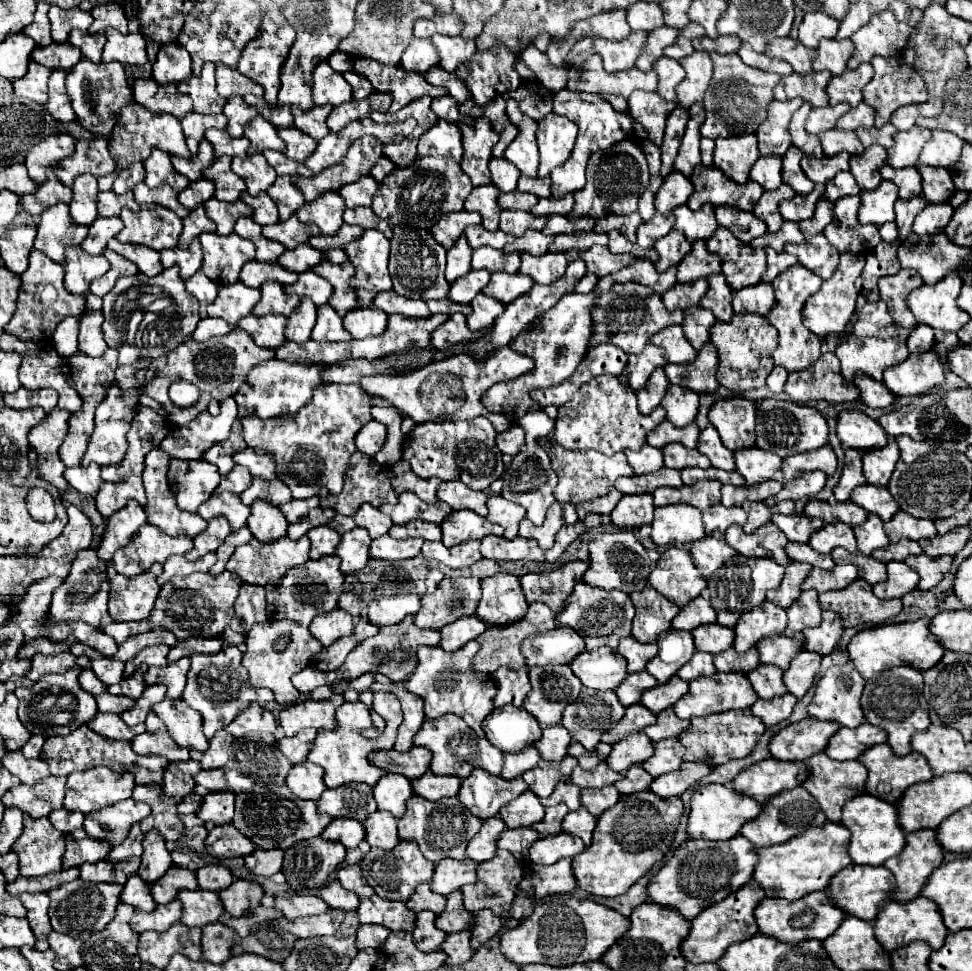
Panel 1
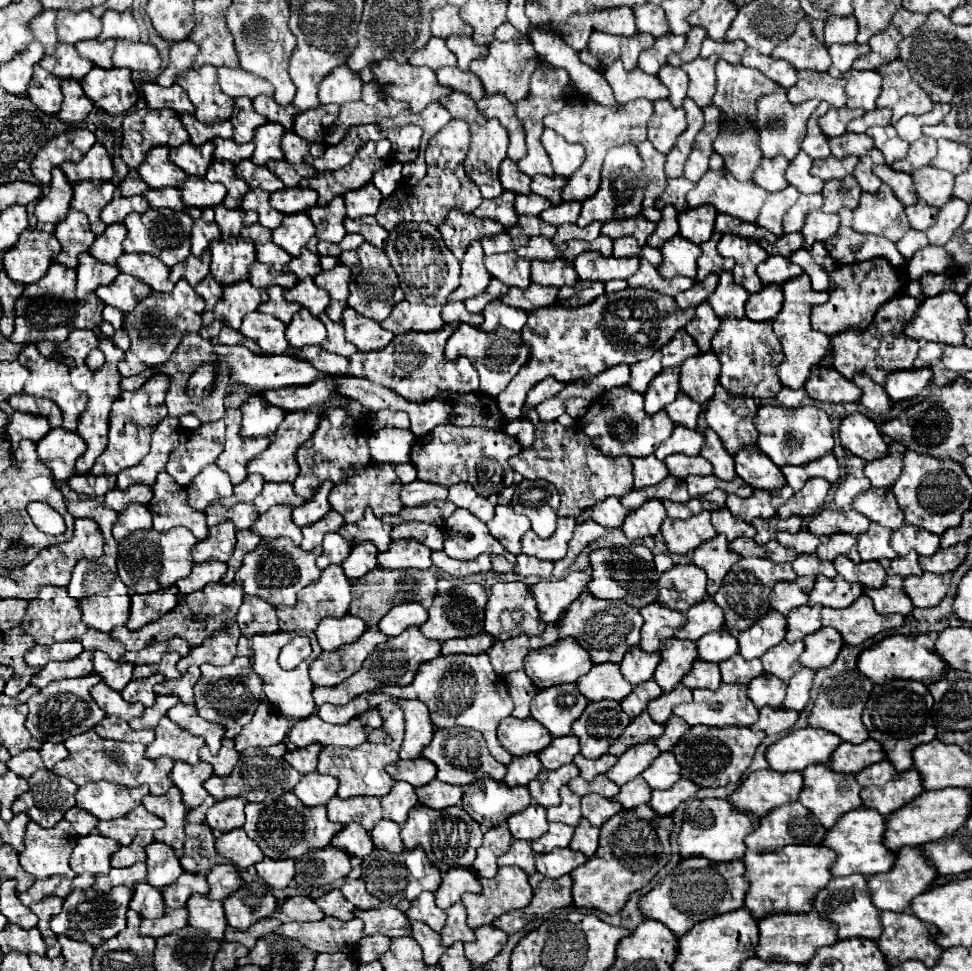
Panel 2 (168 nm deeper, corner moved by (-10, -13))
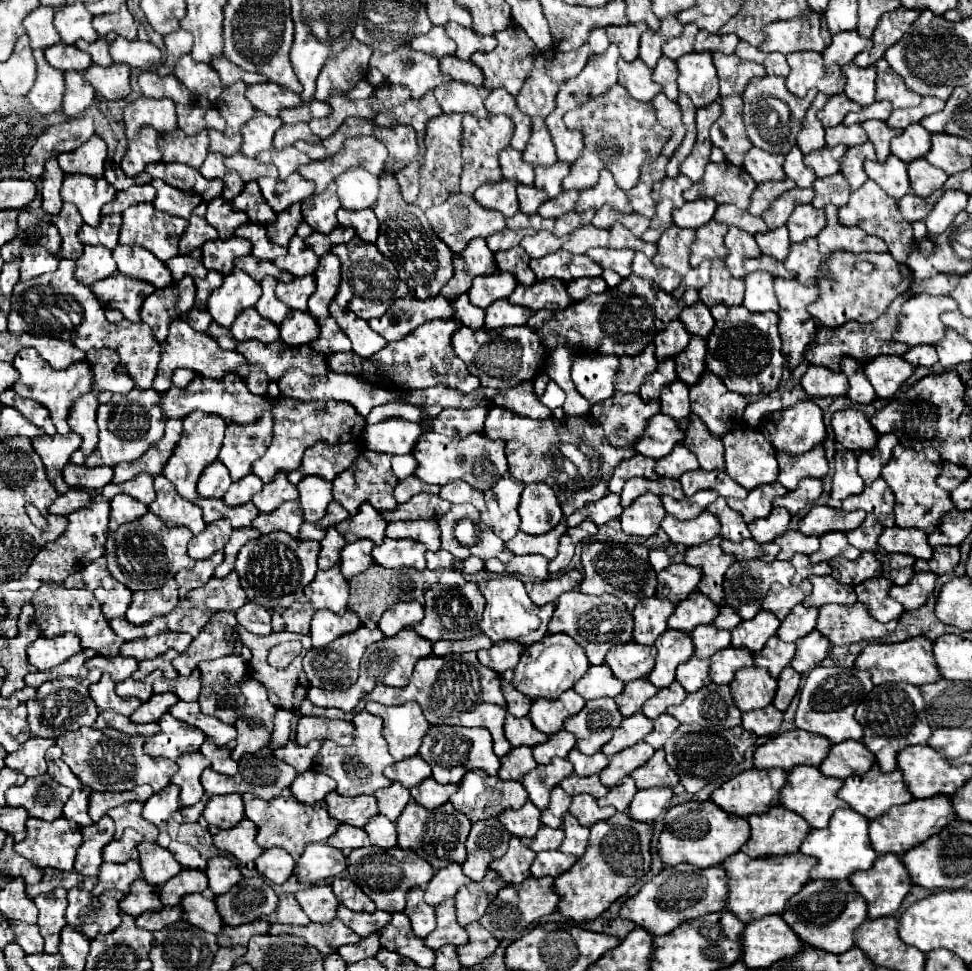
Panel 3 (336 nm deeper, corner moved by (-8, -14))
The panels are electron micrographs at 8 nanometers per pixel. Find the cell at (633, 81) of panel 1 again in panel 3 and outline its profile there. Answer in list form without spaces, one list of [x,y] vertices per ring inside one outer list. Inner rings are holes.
[[[618,58],[618,84],[624,86],[632,98],[650,102],[662,88],[652,80],[652,70],[636,58],[634,62],[626,62]]]

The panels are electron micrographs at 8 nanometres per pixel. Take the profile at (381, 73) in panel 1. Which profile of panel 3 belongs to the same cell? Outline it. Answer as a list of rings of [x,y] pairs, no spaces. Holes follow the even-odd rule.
[[[400,46],[390,54],[374,52],[370,66],[378,68],[388,82],[408,86],[412,90],[412,98],[422,98],[446,80],[440,74],[436,58],[416,52],[410,46]]]

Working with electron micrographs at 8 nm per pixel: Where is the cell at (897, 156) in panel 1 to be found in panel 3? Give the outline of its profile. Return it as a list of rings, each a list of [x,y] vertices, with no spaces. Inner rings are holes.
[[[920,124],[908,126],[900,136],[892,140],[892,154],[906,164],[924,158],[928,150],[930,150],[930,134]]]

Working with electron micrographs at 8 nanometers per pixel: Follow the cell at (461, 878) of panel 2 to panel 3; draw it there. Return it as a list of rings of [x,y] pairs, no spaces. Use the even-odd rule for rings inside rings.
[[[452,862],[450,866],[436,872],[436,876],[426,884],[424,888],[424,900],[430,906],[438,906],[438,902],[444,902],[446,898],[454,898],[460,886],[466,886],[470,878],[462,872],[462,866]]]

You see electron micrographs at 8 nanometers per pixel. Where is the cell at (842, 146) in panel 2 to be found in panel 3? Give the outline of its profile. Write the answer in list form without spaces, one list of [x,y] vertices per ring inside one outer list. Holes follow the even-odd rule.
[[[840,124],[840,126],[826,130],[826,146],[830,146],[830,148],[834,148],[838,144],[846,144],[850,148],[850,146],[858,146],[864,142],[868,142],[868,138],[860,124],[854,124],[854,126]]]

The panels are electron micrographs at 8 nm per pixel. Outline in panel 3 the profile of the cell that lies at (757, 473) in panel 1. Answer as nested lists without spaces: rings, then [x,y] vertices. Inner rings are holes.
[[[756,428],[730,430],[722,438],[726,448],[726,472],[746,490],[770,484],[778,478],[778,462],[772,444]]]

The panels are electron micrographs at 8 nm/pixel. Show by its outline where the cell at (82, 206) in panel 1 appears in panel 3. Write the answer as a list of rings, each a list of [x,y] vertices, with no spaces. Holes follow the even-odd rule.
[[[80,174],[66,176],[62,184],[62,200],[74,204],[88,226],[98,226],[102,206],[114,198],[114,188],[104,178],[86,178]]]

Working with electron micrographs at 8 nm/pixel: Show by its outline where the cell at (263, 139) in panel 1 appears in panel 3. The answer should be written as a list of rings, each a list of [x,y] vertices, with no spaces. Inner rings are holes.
[[[256,112],[256,116],[242,126],[242,138],[244,138],[242,154],[248,158],[256,158],[260,152],[272,150],[274,132],[280,126],[282,126],[280,118],[270,118],[262,112]]]

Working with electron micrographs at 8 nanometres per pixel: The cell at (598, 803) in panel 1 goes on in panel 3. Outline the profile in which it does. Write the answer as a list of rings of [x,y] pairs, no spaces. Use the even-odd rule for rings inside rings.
[[[578,794],[574,796],[572,800],[572,806],[570,806],[570,814],[574,818],[578,818],[578,822],[586,828],[594,826],[596,822],[600,820],[608,820],[610,816],[616,814],[616,810],[612,806],[598,806],[596,798],[590,796],[590,794]]]

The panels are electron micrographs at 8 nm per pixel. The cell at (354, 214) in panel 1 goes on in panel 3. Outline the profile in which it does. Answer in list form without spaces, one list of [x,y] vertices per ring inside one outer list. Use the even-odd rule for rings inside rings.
[[[340,208],[338,210],[338,222],[340,226],[350,226],[356,230],[356,234],[364,240],[364,242],[370,242],[374,244],[376,238],[378,238],[378,218],[374,214],[372,208],[368,210],[344,210]]]

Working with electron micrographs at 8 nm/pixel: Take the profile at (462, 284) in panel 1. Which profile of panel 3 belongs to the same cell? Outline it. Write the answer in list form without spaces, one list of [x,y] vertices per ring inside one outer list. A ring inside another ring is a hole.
[[[496,272],[484,278],[476,278],[472,288],[468,290],[470,302],[478,308],[488,308],[492,302],[500,300],[500,298],[508,298],[512,294],[512,290],[516,288],[516,280],[512,274],[506,272]]]

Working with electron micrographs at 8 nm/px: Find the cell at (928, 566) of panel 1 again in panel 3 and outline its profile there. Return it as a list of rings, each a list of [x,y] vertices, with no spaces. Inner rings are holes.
[[[916,572],[914,578],[906,586],[892,586],[890,596],[904,606],[904,610],[916,610],[926,602],[936,590],[936,574]]]

